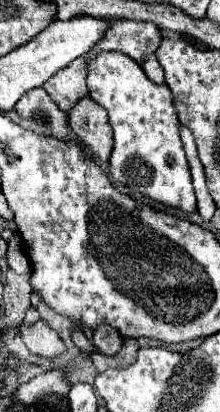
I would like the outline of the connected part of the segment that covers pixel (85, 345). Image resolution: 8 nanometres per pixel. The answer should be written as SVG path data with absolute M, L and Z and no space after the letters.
M74 330L72 340L74 340L74 344L76 344L80 350L84 350L84 352L88 352L88 354L96 352L96 346L94 346L86 336L84 336L84 332L82 332L82 330Z

